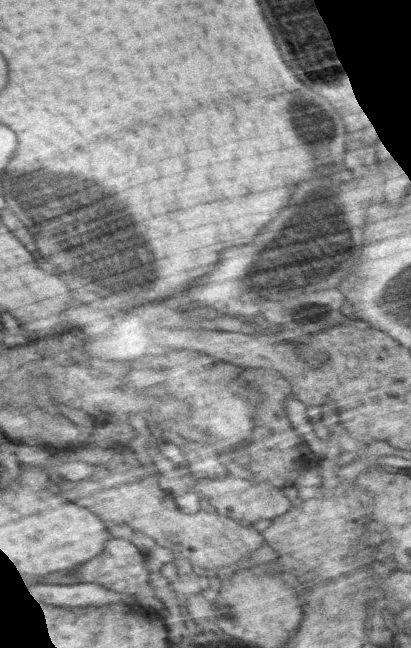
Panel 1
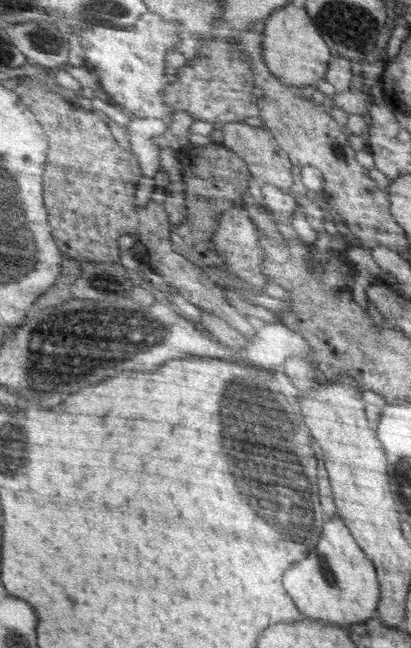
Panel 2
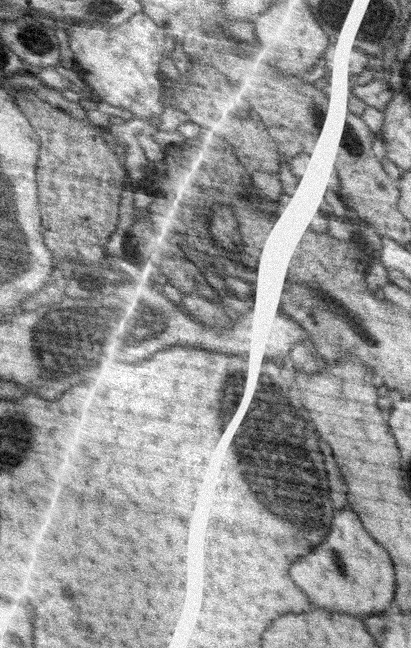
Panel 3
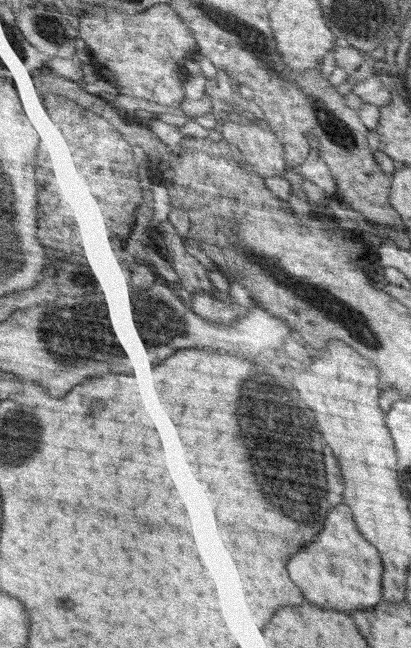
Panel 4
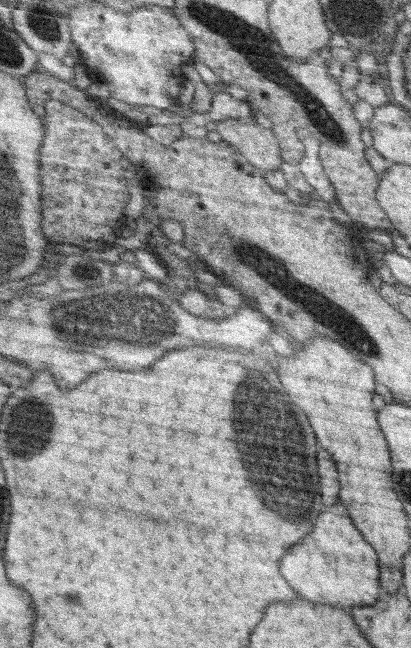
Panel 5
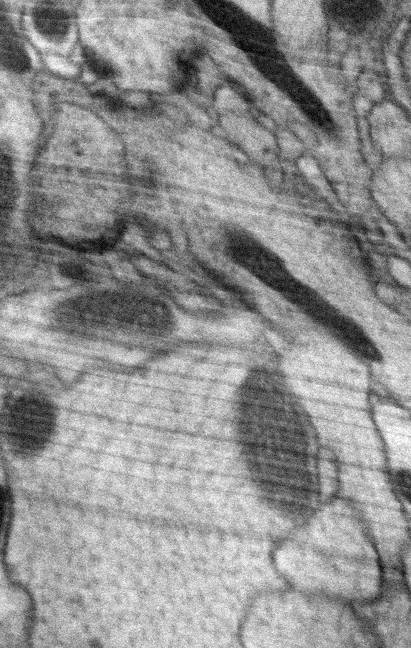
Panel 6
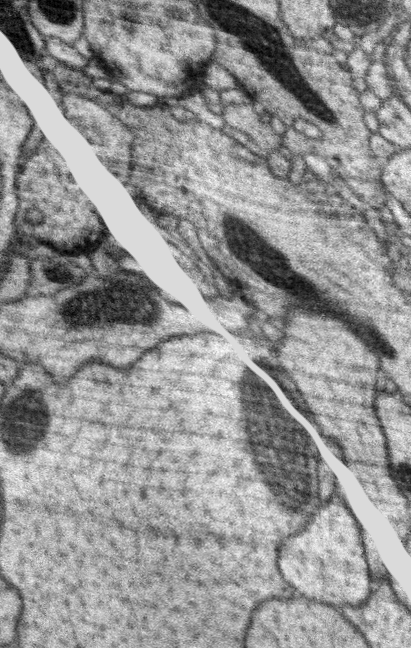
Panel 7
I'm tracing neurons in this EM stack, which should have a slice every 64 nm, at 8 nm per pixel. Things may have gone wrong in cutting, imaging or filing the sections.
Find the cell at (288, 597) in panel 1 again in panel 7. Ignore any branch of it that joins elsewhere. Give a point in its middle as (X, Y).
(305, 2)

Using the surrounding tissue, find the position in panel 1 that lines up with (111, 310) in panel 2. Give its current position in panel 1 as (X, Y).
(298, 292)

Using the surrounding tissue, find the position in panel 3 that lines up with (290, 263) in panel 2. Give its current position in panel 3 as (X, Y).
(304, 259)

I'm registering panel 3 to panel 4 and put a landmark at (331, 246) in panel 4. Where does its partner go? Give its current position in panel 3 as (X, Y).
(339, 247)

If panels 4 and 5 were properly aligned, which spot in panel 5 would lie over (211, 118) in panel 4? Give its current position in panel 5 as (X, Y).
(206, 120)

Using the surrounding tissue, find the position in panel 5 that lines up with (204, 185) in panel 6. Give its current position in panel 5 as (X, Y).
(201, 186)

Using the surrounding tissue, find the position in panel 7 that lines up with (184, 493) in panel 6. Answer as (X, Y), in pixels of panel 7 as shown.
(177, 498)

